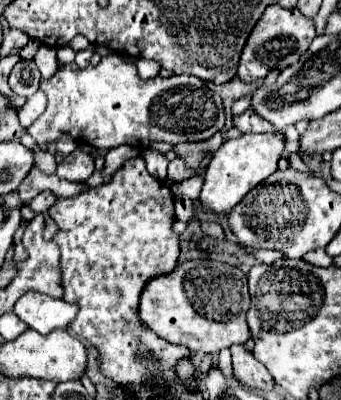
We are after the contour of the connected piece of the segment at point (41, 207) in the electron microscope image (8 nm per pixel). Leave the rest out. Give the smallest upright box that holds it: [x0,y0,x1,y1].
[28,192,54,214]

